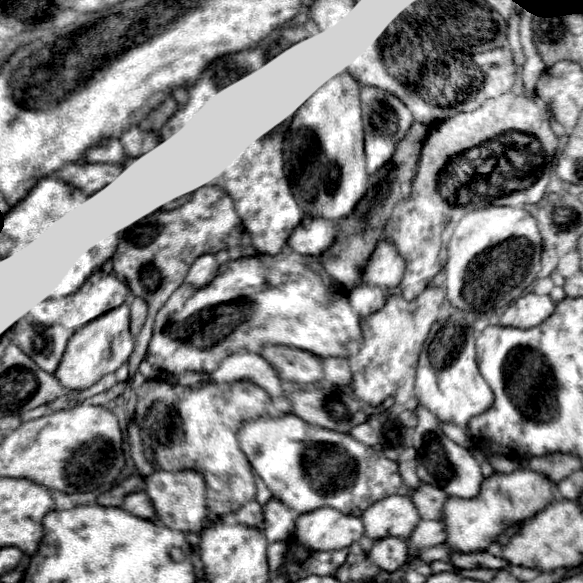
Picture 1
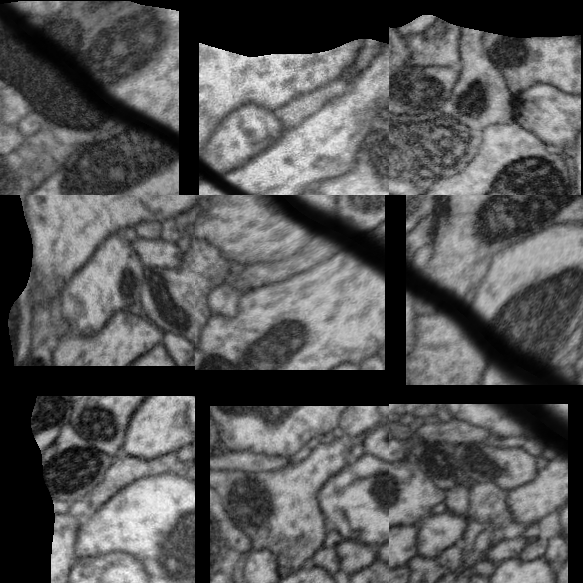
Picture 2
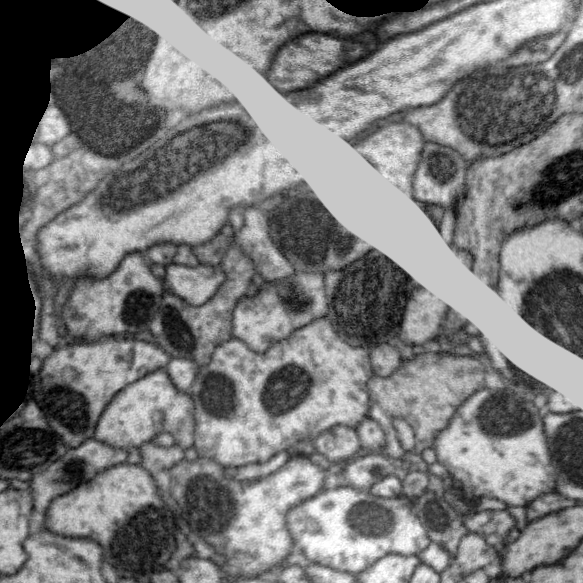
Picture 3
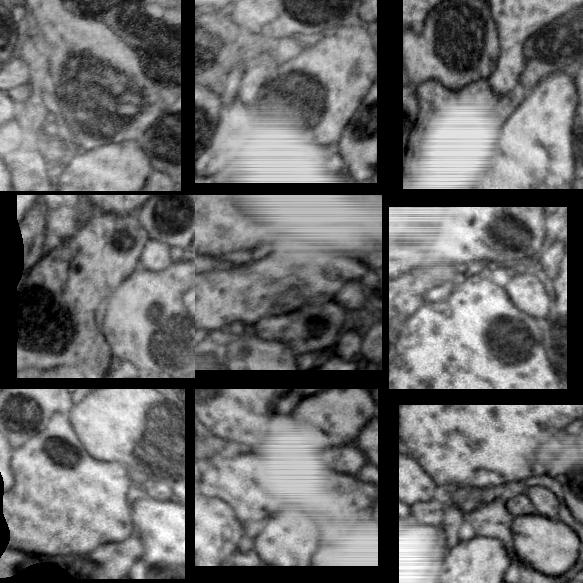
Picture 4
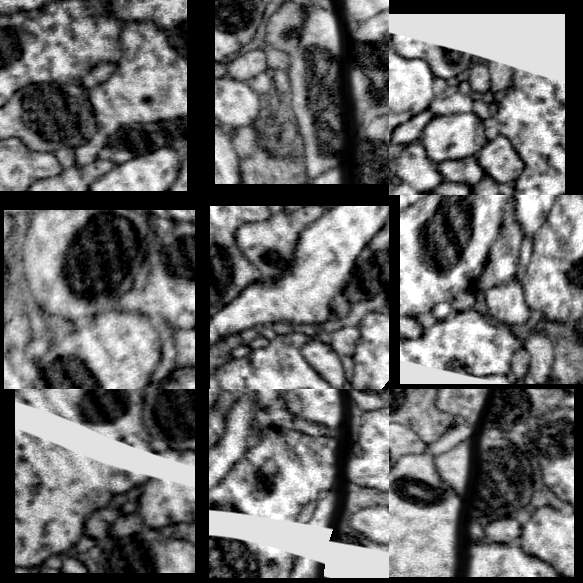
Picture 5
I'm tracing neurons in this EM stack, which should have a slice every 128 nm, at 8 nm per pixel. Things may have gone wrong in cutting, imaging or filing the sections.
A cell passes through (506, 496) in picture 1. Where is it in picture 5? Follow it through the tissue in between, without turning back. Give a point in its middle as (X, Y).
(172, 495)

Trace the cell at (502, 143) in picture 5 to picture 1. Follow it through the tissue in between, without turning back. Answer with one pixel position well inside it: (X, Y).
(326, 529)

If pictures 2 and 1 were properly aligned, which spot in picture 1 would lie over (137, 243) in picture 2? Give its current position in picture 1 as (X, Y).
(90, 170)

